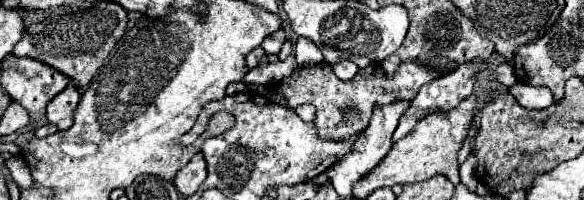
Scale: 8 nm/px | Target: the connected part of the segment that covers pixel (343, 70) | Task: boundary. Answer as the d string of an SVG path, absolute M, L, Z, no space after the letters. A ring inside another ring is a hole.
M342 61L342 63L332 65L332 67L334 67L334 73L336 73L340 79L344 79L344 81L352 79L352 77L358 73L358 65L352 63L352 61Z

